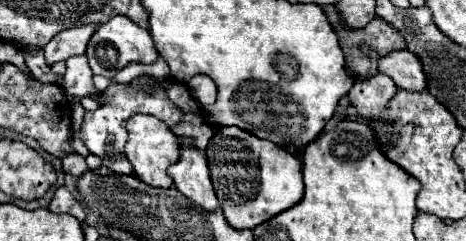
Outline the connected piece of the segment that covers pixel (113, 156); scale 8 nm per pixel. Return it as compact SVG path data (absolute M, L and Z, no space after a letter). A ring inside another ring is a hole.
M146 76L136 78L130 86L114 84L114 86L110 86L104 94L106 94L106 98L108 98L108 104L104 104L102 108L98 108L98 110L94 110L94 112L86 112L86 114L84 114L84 120L82 120L82 126L80 126L80 138L82 138L84 146L90 150L90 154L100 156L100 158L102 158L102 164L104 164L112 174L132 176L132 174L134 174L134 168L130 166L126 154L122 154L124 144L126 144L126 128L124 128L122 124L124 124L130 116L134 116L134 114L150 114L150 116L160 118L164 124L174 126L174 122L178 122L178 118L182 116L182 112L180 112L172 102L168 102L166 92L164 92L154 80L150 80L150 78L146 78ZM144 86L152 86L154 92L146 94L146 92L144 92Z

